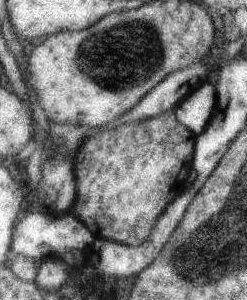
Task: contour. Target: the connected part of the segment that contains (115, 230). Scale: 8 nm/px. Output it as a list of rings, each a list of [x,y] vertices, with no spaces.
[[[175,110],[166,111],[162,115],[156,115],[144,121],[134,121],[134,123],[125,123],[118,125],[116,129],[98,131],[92,137],[86,137],[86,141],[82,143],[82,147],[77,151],[74,157],[74,169],[76,170],[78,182],[78,198],[77,203],[73,205],[72,212],[79,217],[89,228],[93,230],[96,238],[110,239],[110,241],[118,241],[118,243],[126,243],[136,247],[142,245],[152,235],[152,230],[161,215],[165,213],[166,208],[186,191],[187,181],[193,170],[194,153],[197,145],[197,134],[177,118]]]

